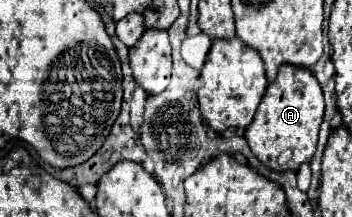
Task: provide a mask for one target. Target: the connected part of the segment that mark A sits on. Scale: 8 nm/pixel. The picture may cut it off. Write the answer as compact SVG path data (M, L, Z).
M282 64L274 82L256 110L252 124L246 128L246 140L252 154L272 170L298 170L302 162L310 162L318 142L318 130L324 116L322 88L310 68Z

